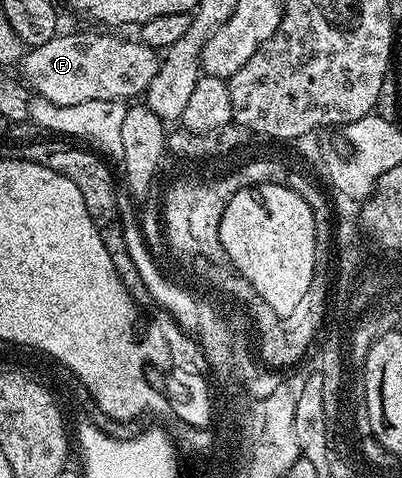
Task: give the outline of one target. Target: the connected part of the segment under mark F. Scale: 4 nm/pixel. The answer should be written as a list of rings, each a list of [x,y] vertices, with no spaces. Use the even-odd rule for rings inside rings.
[[[61,32],[55,37],[51,37],[46,43],[35,46],[31,51],[25,52],[22,62],[22,70],[24,69],[23,80],[30,86],[33,94],[41,93],[39,96],[45,101],[54,103],[61,110],[71,105],[77,105],[78,103],[90,103],[91,101],[122,101],[127,102],[128,97],[139,98],[141,95],[148,92],[150,83],[154,79],[154,75],[160,70],[161,58],[158,53],[155,53],[148,45],[139,45],[136,41],[123,41],[120,37],[111,37],[108,33],[64,33]]]

